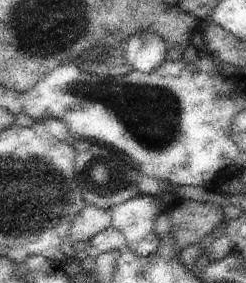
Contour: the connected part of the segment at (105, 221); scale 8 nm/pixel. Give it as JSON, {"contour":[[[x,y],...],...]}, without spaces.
{"contour":[[[87,204],[73,220],[73,226],[67,237],[68,244],[78,241],[89,243],[97,234],[111,228],[111,225],[110,210]]]}

